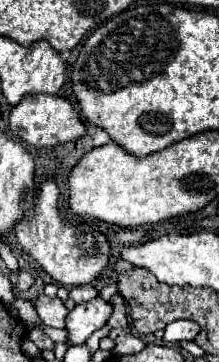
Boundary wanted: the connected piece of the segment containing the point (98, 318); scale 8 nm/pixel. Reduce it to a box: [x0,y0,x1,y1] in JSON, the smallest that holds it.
[67,295,113,345]

